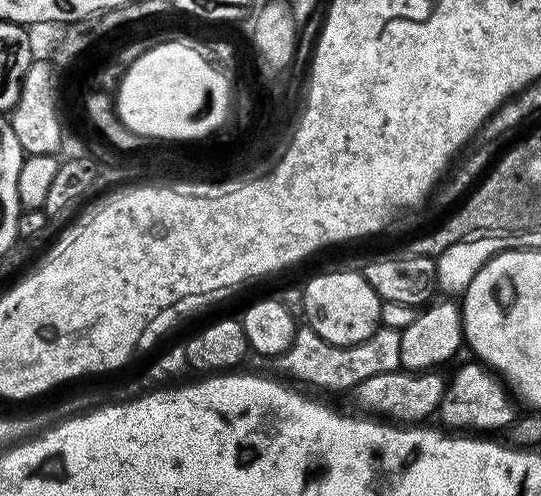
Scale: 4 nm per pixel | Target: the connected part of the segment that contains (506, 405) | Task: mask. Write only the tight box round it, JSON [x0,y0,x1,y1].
[436,361,515,433]

